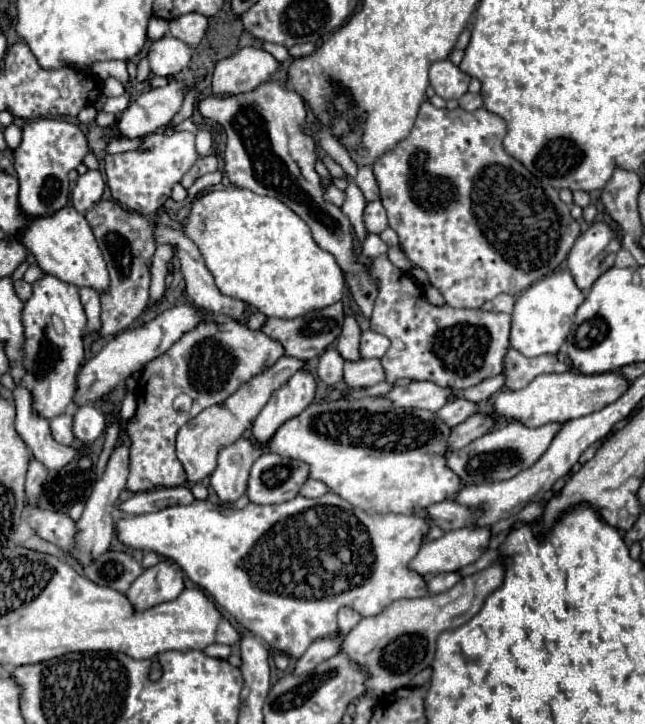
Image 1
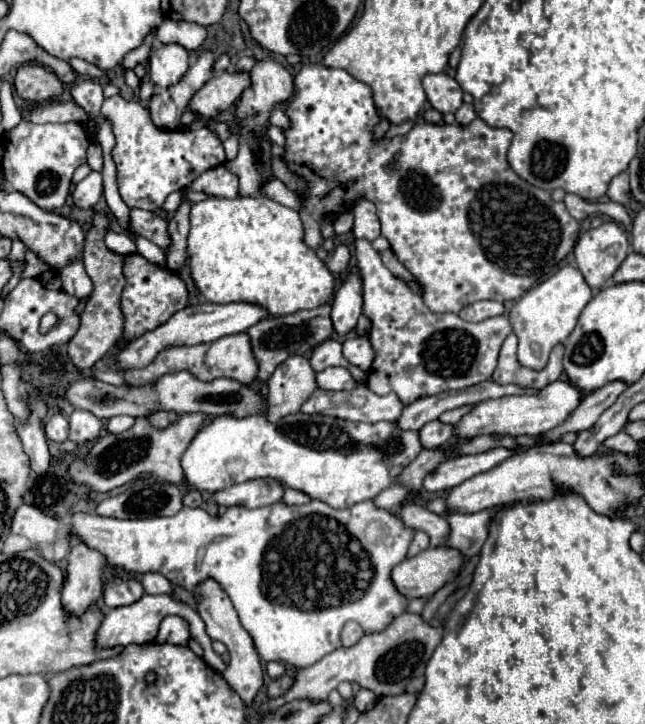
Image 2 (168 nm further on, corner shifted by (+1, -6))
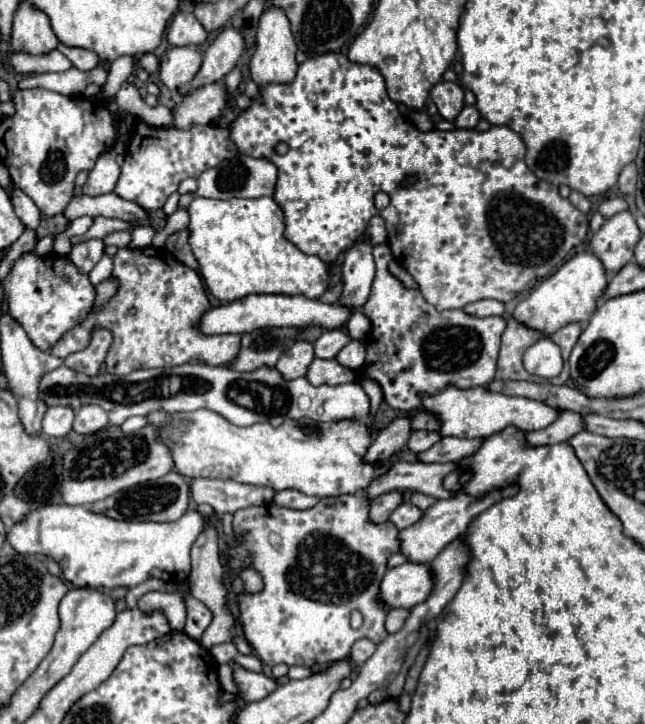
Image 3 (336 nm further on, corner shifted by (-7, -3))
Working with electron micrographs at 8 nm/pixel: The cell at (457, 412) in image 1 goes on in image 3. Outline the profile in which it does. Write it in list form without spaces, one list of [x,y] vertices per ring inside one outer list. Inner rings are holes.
[[[413,431],[409,441],[407,441],[407,449],[411,453],[421,453],[427,451],[431,445],[435,445],[441,439],[441,435],[437,431]]]

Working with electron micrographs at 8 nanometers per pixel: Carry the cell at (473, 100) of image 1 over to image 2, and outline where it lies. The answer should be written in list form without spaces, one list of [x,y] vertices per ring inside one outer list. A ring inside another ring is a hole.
[[[463,104],[463,106],[455,112],[455,118],[457,118],[459,124],[469,124],[475,116],[477,116],[477,112],[475,112],[475,106],[473,106],[473,104]]]

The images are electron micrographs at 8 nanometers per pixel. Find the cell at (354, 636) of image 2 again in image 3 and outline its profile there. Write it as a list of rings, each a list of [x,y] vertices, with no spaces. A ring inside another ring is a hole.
[[[359,639],[359,641],[353,645],[353,649],[351,649],[351,659],[355,661],[357,667],[361,667],[361,665],[373,655],[373,651],[375,651],[375,643],[373,643],[373,641],[369,641],[369,639]]]

